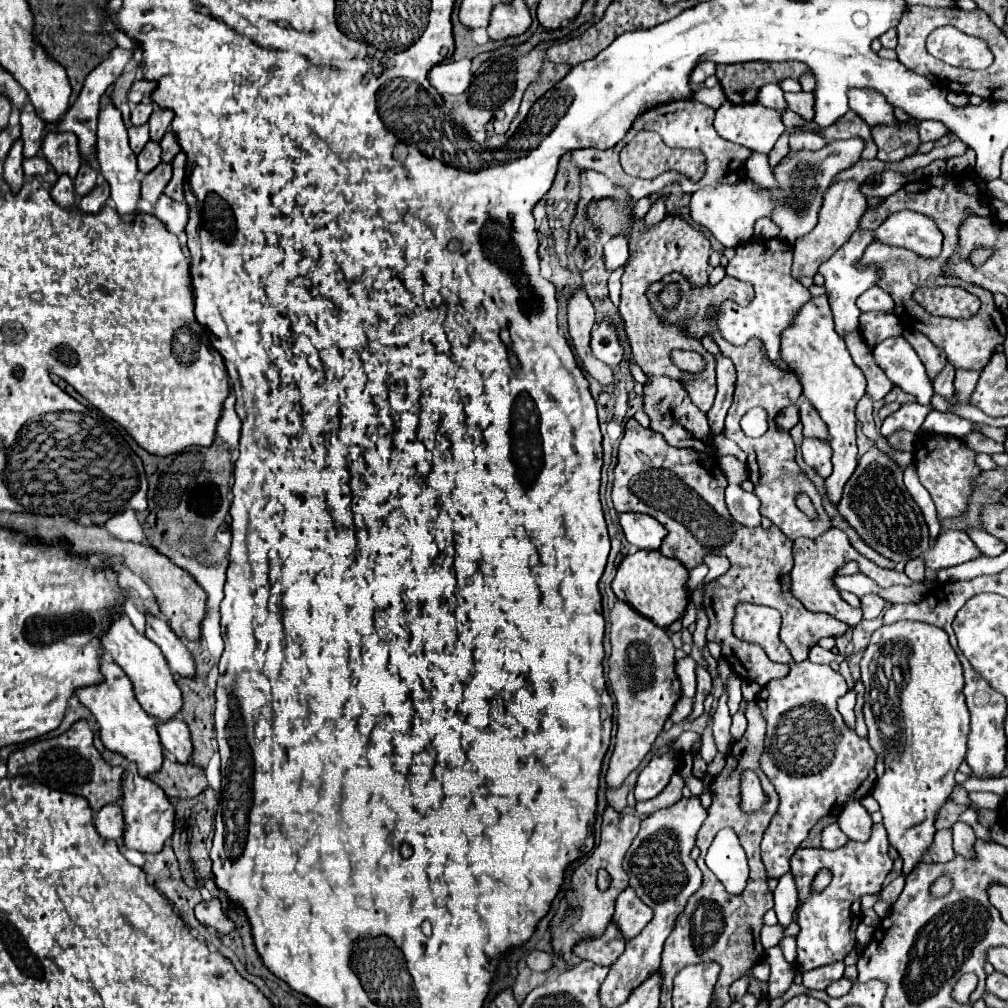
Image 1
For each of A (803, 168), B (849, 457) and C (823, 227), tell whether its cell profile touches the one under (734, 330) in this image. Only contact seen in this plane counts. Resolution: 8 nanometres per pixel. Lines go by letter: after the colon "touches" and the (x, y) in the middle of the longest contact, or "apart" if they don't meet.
A: touches (784, 242)
B: touches (784, 330)
C: touches (792, 264)

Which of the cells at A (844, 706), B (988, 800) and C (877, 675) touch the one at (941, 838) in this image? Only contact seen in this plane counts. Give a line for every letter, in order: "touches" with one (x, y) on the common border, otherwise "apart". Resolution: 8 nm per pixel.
A: apart
B: apart
C: touches (929, 846)

